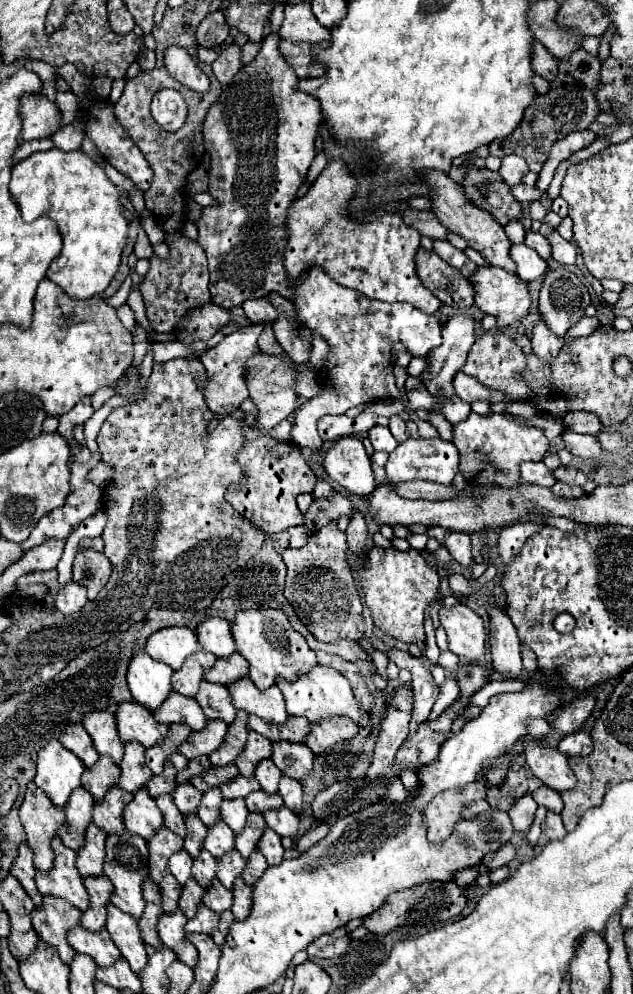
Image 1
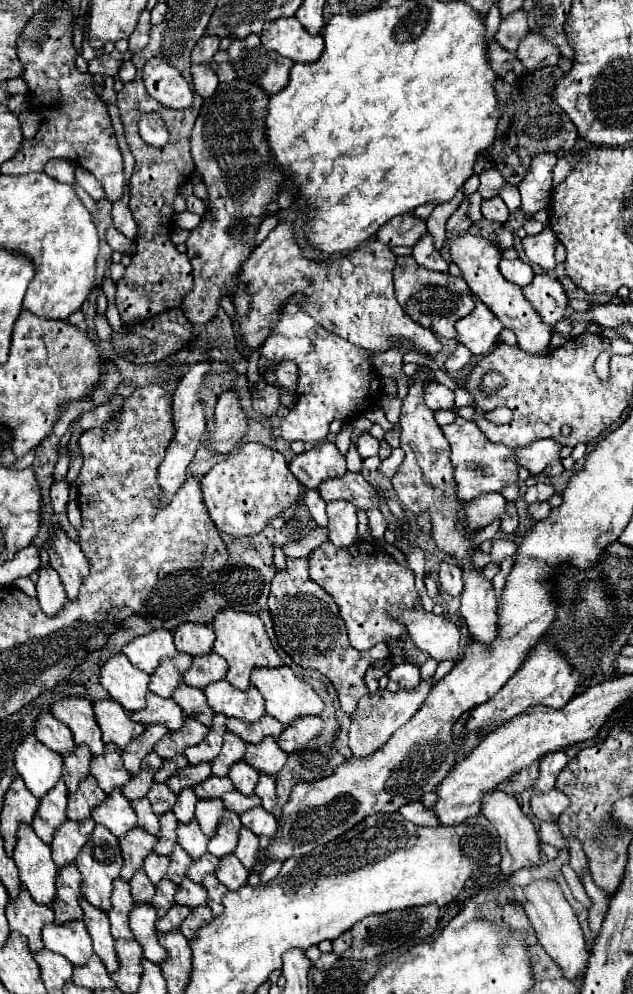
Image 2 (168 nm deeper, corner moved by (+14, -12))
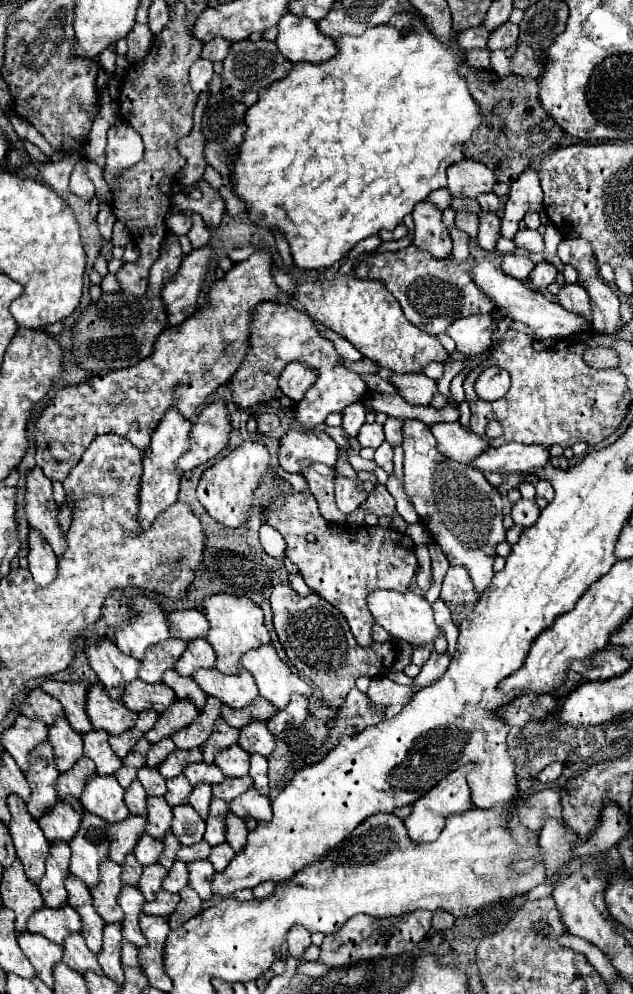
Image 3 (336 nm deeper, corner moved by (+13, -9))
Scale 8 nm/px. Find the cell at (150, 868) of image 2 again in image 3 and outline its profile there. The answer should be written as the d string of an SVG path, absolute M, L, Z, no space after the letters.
M143 835L143 837L139 839L137 847L135 847L135 857L137 857L137 861L139 861L143 867L147 867L147 865L157 863L161 851L163 851L163 843L161 843L161 841L155 841L155 839L151 839L149 835Z

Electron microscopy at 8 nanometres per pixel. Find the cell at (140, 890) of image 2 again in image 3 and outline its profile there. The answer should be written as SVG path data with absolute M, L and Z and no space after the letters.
M127 855L125 857L125 863L123 863L123 875L121 875L121 881L123 885L131 885L131 887L139 887L139 879L141 879L141 873L143 873L143 867L139 865L139 861L135 859L135 855Z

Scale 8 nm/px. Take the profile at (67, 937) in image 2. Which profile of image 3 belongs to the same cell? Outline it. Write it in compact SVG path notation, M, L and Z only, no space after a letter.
M69 905L61 907L61 911L55 909L41 909L35 915L31 915L31 919L27 921L27 929L31 933L43 935L45 939L63 945L65 939L73 933L81 933L81 919L77 915L77 911Z

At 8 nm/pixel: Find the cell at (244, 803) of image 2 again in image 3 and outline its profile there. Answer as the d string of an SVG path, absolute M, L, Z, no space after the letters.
M249 775L239 777L239 779L225 779L223 783L213 785L213 797L225 799L227 803L231 803L233 799L237 799L239 795L243 795L249 789L253 789L253 783L251 783Z

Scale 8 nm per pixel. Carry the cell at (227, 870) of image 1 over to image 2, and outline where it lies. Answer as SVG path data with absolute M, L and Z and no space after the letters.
M206 852L202 858L192 860L192 864L188 866L186 874L188 874L194 882L202 882L202 878L204 878L206 874L212 874L212 872L216 870L216 866L218 866L218 858L214 858L210 852Z

